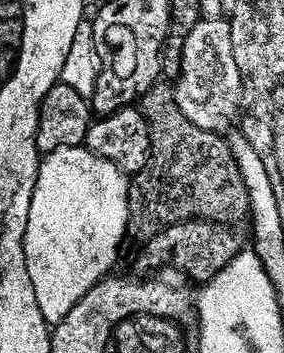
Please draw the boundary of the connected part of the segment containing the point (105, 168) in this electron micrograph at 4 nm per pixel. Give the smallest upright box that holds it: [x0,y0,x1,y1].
[23,145,129,324]

